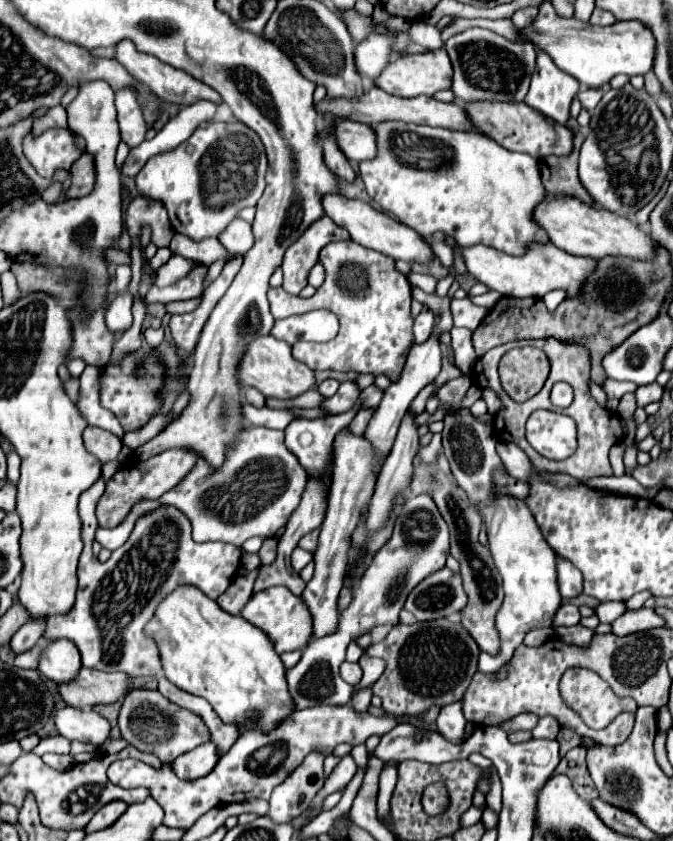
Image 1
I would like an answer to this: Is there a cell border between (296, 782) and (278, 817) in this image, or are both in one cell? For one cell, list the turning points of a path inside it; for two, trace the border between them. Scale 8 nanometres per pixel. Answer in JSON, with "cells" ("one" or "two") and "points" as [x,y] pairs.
{"cells":"one","points":[[284,804]]}

